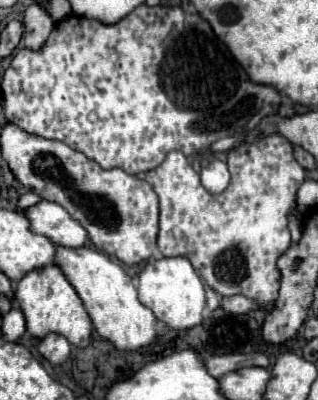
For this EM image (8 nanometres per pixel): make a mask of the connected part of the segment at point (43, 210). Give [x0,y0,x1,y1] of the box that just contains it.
[22,199,88,247]

